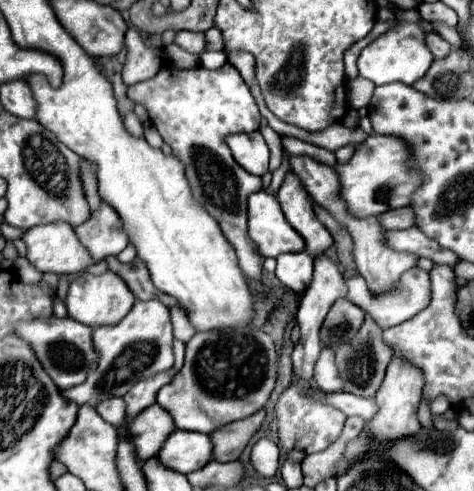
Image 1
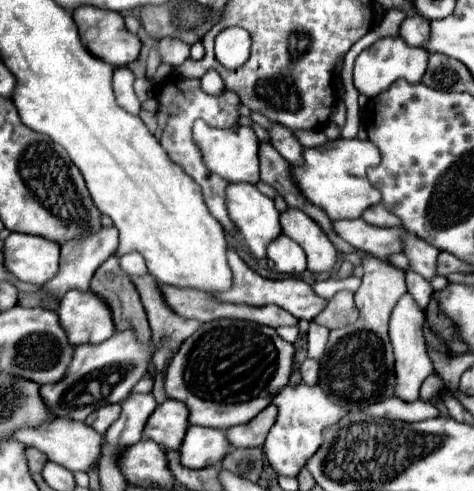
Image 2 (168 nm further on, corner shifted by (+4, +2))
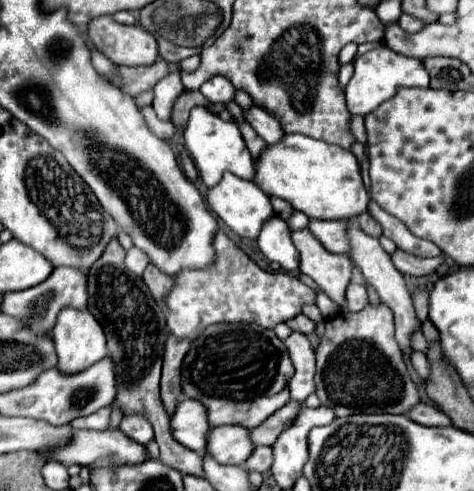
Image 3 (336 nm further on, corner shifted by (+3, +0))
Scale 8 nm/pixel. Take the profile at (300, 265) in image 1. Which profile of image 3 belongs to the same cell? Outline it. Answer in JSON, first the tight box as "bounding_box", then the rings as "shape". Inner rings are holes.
{"bounding_box":[257,216,299,272],"shape":[[[279,216],[263,222],[257,244],[265,258],[279,262],[287,272],[299,272],[299,254],[291,242],[291,230]]]}

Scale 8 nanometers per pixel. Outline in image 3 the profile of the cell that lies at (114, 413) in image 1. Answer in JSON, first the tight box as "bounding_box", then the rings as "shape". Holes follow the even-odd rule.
{"bounding_box":[71,408,111,430],"shape":[[[101,408],[101,410],[97,410],[97,412],[91,414],[91,416],[85,416],[85,418],[77,418],[77,420],[73,420],[73,422],[71,422],[71,428],[73,428],[73,430],[79,430],[79,428],[105,430],[105,428],[109,428],[109,414],[111,414],[109,408]]]}

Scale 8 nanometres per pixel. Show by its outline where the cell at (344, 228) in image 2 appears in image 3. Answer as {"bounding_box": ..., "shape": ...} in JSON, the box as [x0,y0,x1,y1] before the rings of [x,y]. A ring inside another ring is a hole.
{"bounding_box":[309,220,349,254],"shape":[[[309,220],[309,232],[323,244],[325,250],[331,254],[345,254],[349,252],[349,240],[345,234],[343,220]]]}

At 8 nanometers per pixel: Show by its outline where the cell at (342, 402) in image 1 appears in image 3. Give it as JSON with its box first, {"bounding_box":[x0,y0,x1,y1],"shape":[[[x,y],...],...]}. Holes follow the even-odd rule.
{"bounding_box":[407,404,449,426],"shape":[[[417,404],[407,416],[423,426],[449,426],[449,416],[441,414],[439,408],[429,404]]]}

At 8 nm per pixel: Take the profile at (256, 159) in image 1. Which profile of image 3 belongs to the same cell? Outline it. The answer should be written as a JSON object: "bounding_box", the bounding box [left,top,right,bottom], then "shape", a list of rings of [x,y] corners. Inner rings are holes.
{"bounding_box":[185,106,255,188],"shape":[[[195,106],[191,110],[191,116],[189,116],[189,122],[185,128],[185,144],[187,144],[191,158],[195,160],[195,166],[199,168],[199,174],[201,174],[205,186],[209,186],[209,188],[221,180],[223,172],[231,172],[245,180],[251,180],[255,174],[253,158],[241,138],[241,132],[237,130],[237,124],[225,122],[201,106]]]}

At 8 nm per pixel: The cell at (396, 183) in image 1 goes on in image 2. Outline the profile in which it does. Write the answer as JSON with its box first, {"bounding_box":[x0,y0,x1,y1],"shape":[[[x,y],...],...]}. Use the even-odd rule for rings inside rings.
{"bounding_box":[294,138,380,220],"shape":[[[338,138],[318,148],[304,150],[304,168],[294,168],[294,178],[302,194],[316,206],[320,206],[332,220],[352,220],[360,218],[370,206],[380,204],[380,192],[372,186],[366,176],[356,176],[356,172],[368,172],[368,168],[380,162],[380,150],[370,140],[344,140]]]}

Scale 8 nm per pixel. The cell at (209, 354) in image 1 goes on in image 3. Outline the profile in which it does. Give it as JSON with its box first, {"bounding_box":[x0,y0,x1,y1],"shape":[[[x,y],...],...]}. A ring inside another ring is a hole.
{"bounding_box":[181,324,295,428],"shape":[[[213,324],[201,332],[183,360],[181,386],[189,398],[205,404],[211,426],[241,424],[257,428],[289,402],[289,380],[295,370],[285,344],[259,324]]]}

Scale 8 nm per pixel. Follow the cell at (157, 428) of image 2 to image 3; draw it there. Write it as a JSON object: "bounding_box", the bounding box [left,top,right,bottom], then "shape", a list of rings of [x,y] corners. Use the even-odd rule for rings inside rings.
{"bounding_box":[171,398,211,454],"shape":[[[185,398],[177,404],[177,412],[171,416],[171,428],[177,442],[203,454],[205,450],[205,434],[209,434],[211,424],[207,420],[207,410],[201,402]]]}

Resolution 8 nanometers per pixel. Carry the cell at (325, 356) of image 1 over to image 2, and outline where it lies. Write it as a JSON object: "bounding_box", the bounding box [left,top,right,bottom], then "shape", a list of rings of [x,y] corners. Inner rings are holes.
{"bounding_box":[308,322,328,360],"shape":[[[310,322],[310,330],[308,330],[308,358],[312,360],[322,360],[324,356],[324,344],[328,342],[328,328]]]}

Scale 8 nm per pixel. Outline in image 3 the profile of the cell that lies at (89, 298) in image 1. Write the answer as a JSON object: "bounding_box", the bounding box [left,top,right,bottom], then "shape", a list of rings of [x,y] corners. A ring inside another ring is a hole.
{"bounding_box":[51,308,107,374],"shape":[[[73,308],[61,310],[57,324],[51,330],[51,338],[57,350],[57,368],[61,374],[77,374],[107,356],[105,334],[99,322],[93,318],[93,314],[89,314],[87,310],[73,310]]]}

